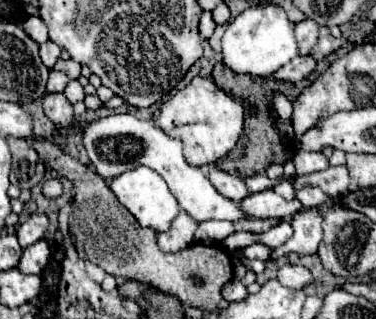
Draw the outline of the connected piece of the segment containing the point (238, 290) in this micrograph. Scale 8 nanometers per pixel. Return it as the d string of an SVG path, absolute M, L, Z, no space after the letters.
M233 278L231 282L227 282L227 284L225 284L223 298L225 298L225 300L229 300L229 302L239 302L239 300L245 300L245 298L247 298L247 288L241 284L241 280Z

